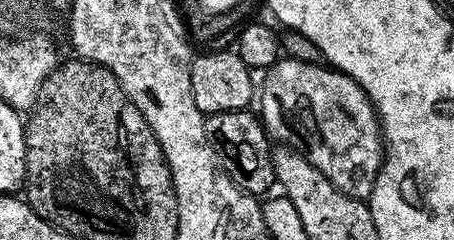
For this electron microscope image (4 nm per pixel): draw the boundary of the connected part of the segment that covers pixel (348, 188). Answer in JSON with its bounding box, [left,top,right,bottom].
[257,57,385,199]

